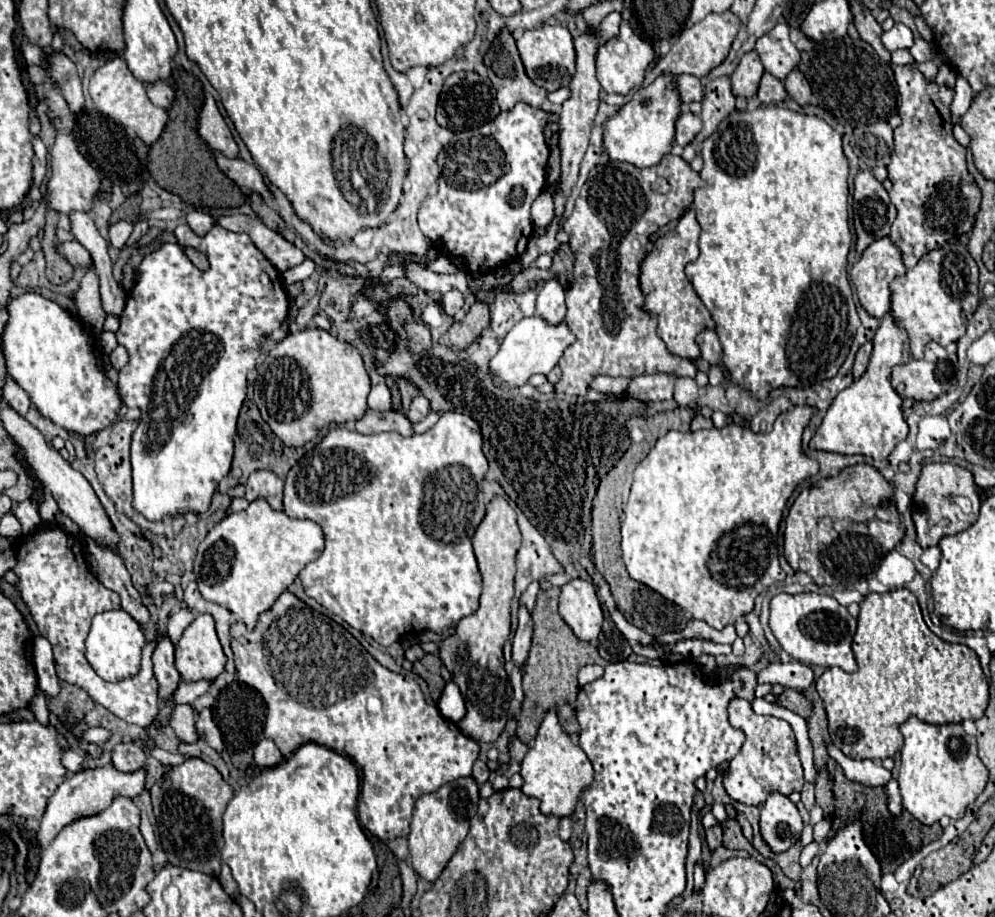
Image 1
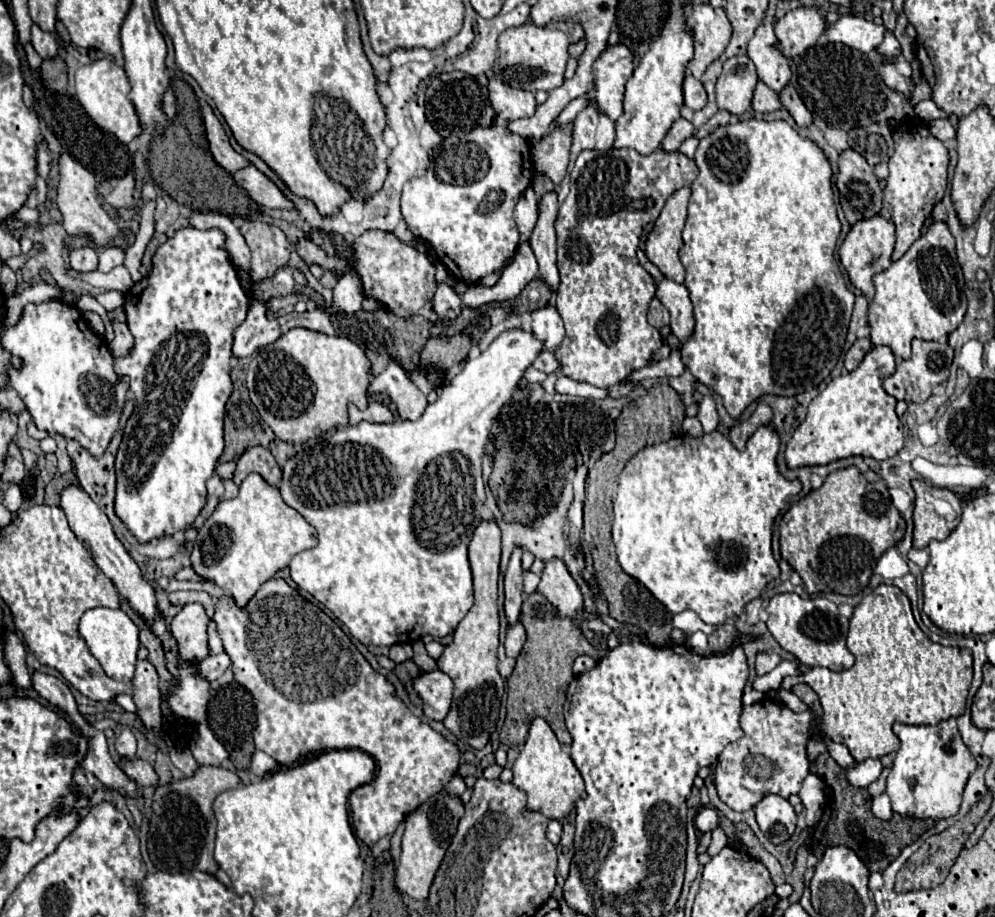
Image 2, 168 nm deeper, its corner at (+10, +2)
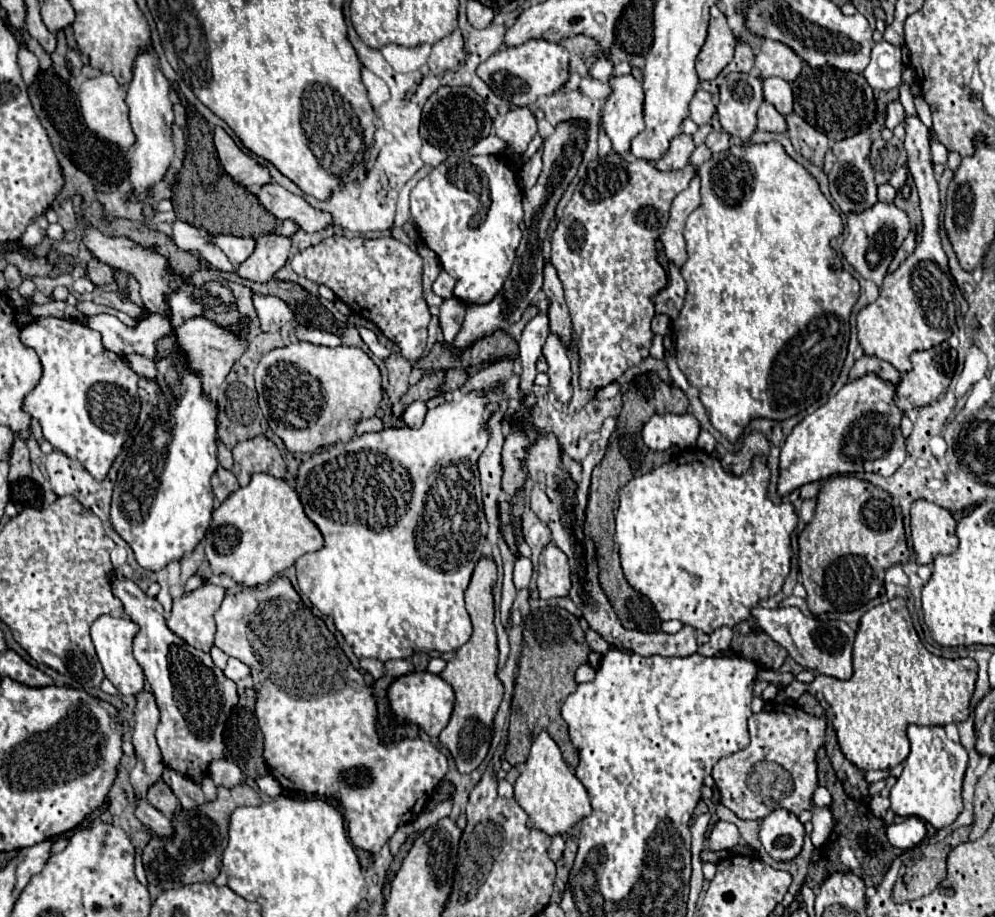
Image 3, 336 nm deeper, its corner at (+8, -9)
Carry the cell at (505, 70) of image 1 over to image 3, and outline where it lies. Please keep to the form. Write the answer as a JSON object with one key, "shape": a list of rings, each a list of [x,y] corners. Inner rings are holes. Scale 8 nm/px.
{"shape":[[[516,107],[506,113],[498,113],[494,119],[496,135],[516,151],[524,153],[532,137],[536,135],[536,117],[528,107]]]}

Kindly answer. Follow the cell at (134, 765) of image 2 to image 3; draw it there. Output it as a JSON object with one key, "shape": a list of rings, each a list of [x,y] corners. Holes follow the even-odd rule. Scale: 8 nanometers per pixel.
{"shape":[[[158,781],[148,789],[146,801],[150,805],[158,807],[158,811],[162,811],[164,815],[172,815],[178,809],[178,799],[174,797],[172,789],[164,781]]]}

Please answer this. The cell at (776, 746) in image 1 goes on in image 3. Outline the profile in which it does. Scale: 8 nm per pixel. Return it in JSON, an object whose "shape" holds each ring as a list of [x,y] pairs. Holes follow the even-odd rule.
{"shape":[[[766,703],[760,713],[748,719],[750,745],[720,759],[712,769],[712,779],[720,791],[720,803],[738,819],[764,819],[770,811],[784,807],[794,815],[812,809],[816,779],[816,751],[824,743],[826,721],[808,715],[798,705]]]}

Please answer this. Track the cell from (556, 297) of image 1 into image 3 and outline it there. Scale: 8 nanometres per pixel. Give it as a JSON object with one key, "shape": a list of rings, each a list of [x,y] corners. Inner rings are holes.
{"shape":[[[550,333],[546,337],[546,343],[542,347],[542,355],[546,357],[548,363],[548,377],[550,377],[550,387],[556,393],[560,401],[570,401],[570,359],[566,353],[566,347],[562,345],[562,339],[558,339],[556,333]]]}

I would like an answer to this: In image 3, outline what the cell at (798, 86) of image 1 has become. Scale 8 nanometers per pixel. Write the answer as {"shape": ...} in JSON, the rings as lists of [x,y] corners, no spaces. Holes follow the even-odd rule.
{"shape":[[[796,113],[786,115],[786,121],[788,121],[788,137],[792,139],[796,151],[800,151],[812,163],[824,165],[824,153],[828,151],[828,137],[810,127]]]}

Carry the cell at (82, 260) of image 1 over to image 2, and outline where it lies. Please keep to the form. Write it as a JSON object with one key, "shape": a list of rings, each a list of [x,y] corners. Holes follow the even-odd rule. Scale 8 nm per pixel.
{"shape":[[[84,246],[70,252],[70,266],[78,272],[94,272],[98,268],[98,254],[94,248]]]}

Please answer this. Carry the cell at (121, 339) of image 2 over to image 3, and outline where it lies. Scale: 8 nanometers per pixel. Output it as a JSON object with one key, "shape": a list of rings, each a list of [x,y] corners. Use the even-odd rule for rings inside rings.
{"shape":[[[124,355],[124,363],[136,371],[138,375],[144,375],[148,379],[154,379],[156,377],[156,367],[150,359],[146,359],[144,355]]]}

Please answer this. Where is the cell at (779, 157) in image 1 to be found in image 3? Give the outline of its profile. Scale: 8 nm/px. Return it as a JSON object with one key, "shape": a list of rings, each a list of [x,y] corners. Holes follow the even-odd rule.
{"shape":[[[778,141],[732,145],[728,151],[714,153],[712,159],[708,159],[698,167],[698,177],[702,179],[702,203],[688,217],[688,223],[684,229],[684,239],[688,245],[688,261],[682,265],[682,277],[688,285],[688,293],[686,293],[684,307],[680,311],[680,319],[672,327],[672,333],[678,345],[676,361],[680,371],[686,375],[690,385],[698,389],[700,401],[704,403],[712,425],[730,443],[734,443],[742,433],[742,429],[750,423],[750,419],[768,417],[774,421],[782,421],[806,411],[812,403],[820,401],[824,395],[830,393],[848,353],[848,341],[850,341],[848,321],[850,321],[850,311],[858,301],[860,287],[858,287],[858,281],[848,271],[844,271],[842,267],[836,267],[834,263],[836,253],[830,247],[830,241],[840,237],[844,231],[840,215],[832,209],[828,199],[822,195],[820,185],[812,177],[812,173],[808,173],[800,163],[796,163]]]}

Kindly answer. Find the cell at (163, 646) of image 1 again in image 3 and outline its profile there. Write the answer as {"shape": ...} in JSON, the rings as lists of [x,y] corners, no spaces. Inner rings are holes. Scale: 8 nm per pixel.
{"shape":[[[140,691],[134,705],[134,735],[132,745],[136,751],[136,767],[130,773],[130,781],[136,789],[136,795],[146,795],[148,787],[160,779],[164,769],[160,747],[154,739],[154,731],[160,719],[160,711],[154,699],[154,693]]]}

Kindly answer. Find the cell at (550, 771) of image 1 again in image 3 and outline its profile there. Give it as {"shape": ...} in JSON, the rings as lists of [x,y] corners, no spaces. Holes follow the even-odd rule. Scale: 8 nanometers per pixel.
{"shape":[[[542,731],[532,741],[530,755],[524,763],[524,769],[518,777],[518,781],[514,783],[514,799],[528,813],[532,827],[542,829],[550,837],[568,833],[582,817],[592,813],[590,795],[588,795],[586,787],[570,771],[568,763],[562,759],[558,745],[552,741],[552,737],[546,731]]]}

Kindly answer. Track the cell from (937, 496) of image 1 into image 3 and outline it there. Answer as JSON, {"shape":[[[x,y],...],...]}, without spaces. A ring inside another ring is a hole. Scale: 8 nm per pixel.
{"shape":[[[918,499],[912,505],[912,543],[917,563],[932,563],[936,555],[948,555],[958,547],[956,521],[948,509]]]}

